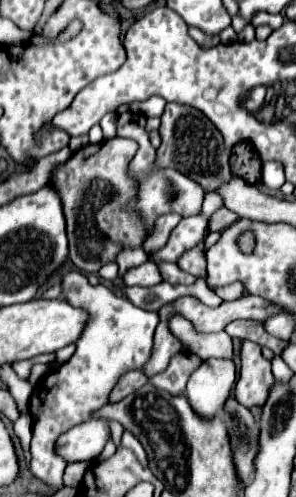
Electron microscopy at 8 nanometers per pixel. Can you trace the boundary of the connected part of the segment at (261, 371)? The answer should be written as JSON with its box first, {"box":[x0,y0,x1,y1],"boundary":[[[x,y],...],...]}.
{"box":[236,341,274,407],"boundary":[[[252,341],[242,343],[242,367],[240,367],[240,377],[236,381],[236,399],[244,407],[252,405],[262,405],[268,397],[268,389],[274,381],[270,361],[262,355],[260,345]]]}

